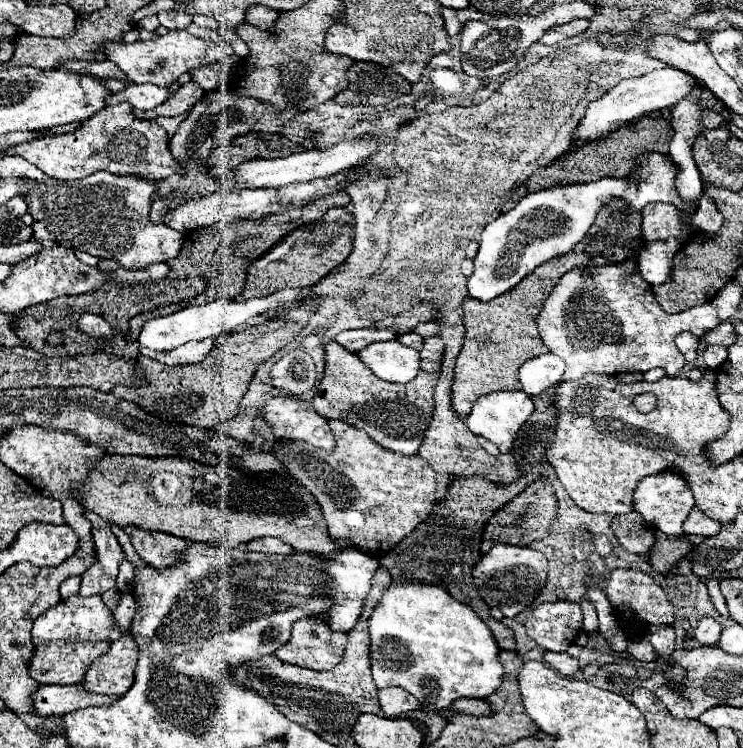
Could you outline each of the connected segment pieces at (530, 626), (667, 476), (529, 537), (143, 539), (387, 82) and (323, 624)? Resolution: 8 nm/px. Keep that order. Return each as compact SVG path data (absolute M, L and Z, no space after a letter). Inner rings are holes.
M573 602L541 604L529 616L525 628L539 648L549 652L565 652L581 632L583 614Z
M665 470L665 472L643 478L637 484L635 492L633 492L635 512L639 512L645 522L649 522L657 530L661 530L665 534L671 534L671 536L681 536L683 534L681 532L683 520L687 518L687 514L691 512L693 506L695 506L695 500L693 500L691 488L687 486L687 480L681 474L673 472L673 470Z
M533 482L529 484L519 496L515 496L507 506L497 510L493 518L487 522L481 542L481 552L487 554L495 544L515 544L515 546L529 546L529 542L545 538L557 514L557 498L553 486L547 482Z
M127 526L123 530L129 534L131 544L141 556L141 560L145 560L155 568L165 568L175 564L177 554L181 554L189 546L187 540L163 532L149 532L137 526Z
M355 62L349 70L349 88L339 92L333 100L337 104L389 104L391 100L409 94L411 84L395 70L375 62Z
M315 614L315 618L301 618L299 622L293 624L289 642L283 644L283 646L275 652L275 656L277 656L281 662L295 664L295 666L301 666L301 668L333 670L333 668L341 662L341 658L343 658L345 644L347 644L347 634L339 634L339 632L329 630L327 618Z

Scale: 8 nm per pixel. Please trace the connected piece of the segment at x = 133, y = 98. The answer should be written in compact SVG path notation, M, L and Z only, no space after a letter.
M131 84L129 88L125 88L119 94L109 94L107 104L115 106L119 102L129 102L137 110L147 112L147 110L153 110L155 106L163 104L167 98L171 98L169 88L161 88L161 86L155 86L155 84Z

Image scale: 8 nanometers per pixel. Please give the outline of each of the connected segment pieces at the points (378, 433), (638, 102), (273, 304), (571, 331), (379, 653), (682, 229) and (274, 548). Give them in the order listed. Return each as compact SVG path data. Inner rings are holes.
M327 342L325 374L311 404L321 416L329 420L343 420L365 430L379 446L403 456L413 456L419 450L419 440L423 440L423 432L431 424L433 388L437 384L437 378L437 372L421 370L417 378L409 380L407 384L391 384L379 380L357 358L357 354L345 350L337 342Z
M675 68L653 70L641 78L623 80L613 90L609 90L607 94L603 94L601 98L597 98L595 102L589 104L583 120L579 122L579 128L575 130L575 138L581 142L603 138L603 136L607 136L607 132L615 130L621 122L629 122L637 116L645 116L655 110L673 108L679 100L683 100L697 86L699 86L699 82L693 76L689 76L681 70L675 70Z
M281 288L269 296L263 298L251 298L251 300L215 300L203 306L191 306L191 308L183 308L179 312L173 312L169 316L163 318L155 318L151 322L147 322L139 334L139 344L147 346L151 350L173 350L189 340L205 340L205 338L217 338L221 334L229 334L233 332L237 326L245 324L247 320L255 318L255 316L275 316L281 308L285 308L291 302L299 302L303 300L307 294L311 292L311 288Z
M629 258L623 264L607 264L599 268L581 268L567 272L551 296L545 300L543 312L537 318L537 328L547 348L561 356L567 364L563 380L579 380L587 372L647 372L651 368L663 368L667 376L679 376L685 368L685 358L675 346L675 336L681 332L693 332L703 336L705 332L721 324L719 314L711 302L695 306L681 314L667 314L653 296L651 286L639 276L637 258Z
M413 582L413 584L389 584L379 606L369 618L371 632L371 670L373 680L379 686L399 686L413 694L421 708L445 716L451 704L459 698L481 698L491 696L503 678L503 666L499 662L499 646L491 630L481 618L467 606L447 594L445 588Z
M649 204L643 208L643 238L645 240L669 240L675 238L681 244L689 238L691 228L679 216L679 210L671 204Z
M255 538L253 542L247 542L241 546L243 550L253 550L253 552L267 552L267 554L293 554L295 550L281 542L279 538Z

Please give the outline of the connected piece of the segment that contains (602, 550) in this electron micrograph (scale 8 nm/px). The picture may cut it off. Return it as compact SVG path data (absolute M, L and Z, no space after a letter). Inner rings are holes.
M595 536L593 544L595 544L597 554L599 554L599 556L603 556L603 558L605 558L605 556L609 556L609 554L611 554L611 550L613 550L611 542L607 540L607 536Z

